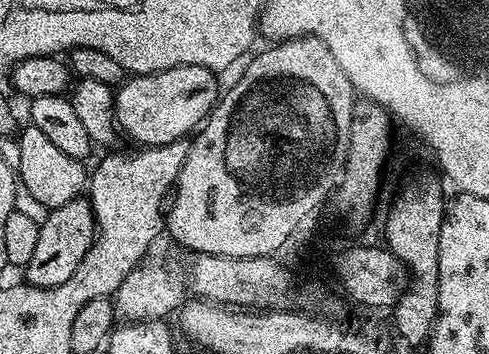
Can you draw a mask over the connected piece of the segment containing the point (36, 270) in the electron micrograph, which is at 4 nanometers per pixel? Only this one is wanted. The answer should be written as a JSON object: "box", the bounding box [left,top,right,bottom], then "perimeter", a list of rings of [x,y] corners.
{"box":[22,197,98,287],"perimeter":[[[84,197],[72,199],[66,205],[53,208],[39,226],[38,245],[35,246],[28,266],[23,268],[22,275],[33,287],[57,287],[70,281],[74,269],[82,265],[82,257],[86,257],[86,253],[92,250],[98,228],[91,202]]]}

